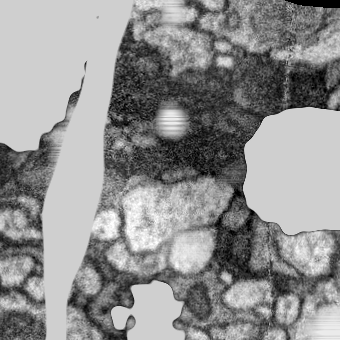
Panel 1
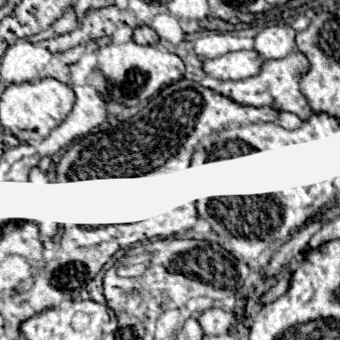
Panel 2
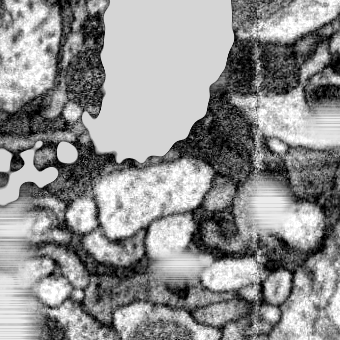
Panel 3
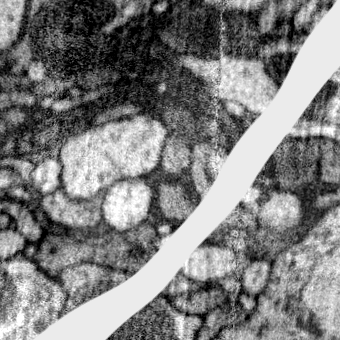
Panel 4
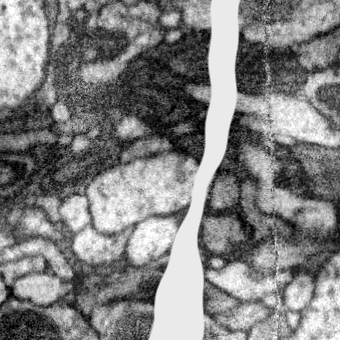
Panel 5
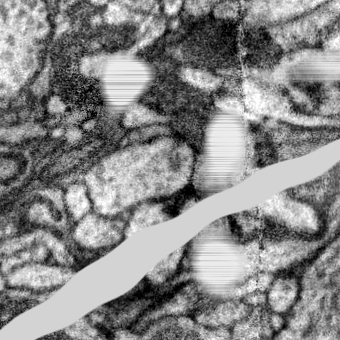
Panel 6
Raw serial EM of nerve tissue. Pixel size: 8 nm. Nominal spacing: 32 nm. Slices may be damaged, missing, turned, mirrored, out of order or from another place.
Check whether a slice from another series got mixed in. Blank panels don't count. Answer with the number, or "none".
2

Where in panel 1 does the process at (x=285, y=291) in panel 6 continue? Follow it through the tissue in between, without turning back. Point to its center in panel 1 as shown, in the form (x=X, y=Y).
(x=286, y=308)

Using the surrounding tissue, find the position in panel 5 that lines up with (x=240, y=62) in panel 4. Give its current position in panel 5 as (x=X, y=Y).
(x=289, y=98)

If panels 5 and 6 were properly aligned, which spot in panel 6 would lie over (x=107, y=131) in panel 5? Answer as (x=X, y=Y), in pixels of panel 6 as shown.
(x=109, y=120)

